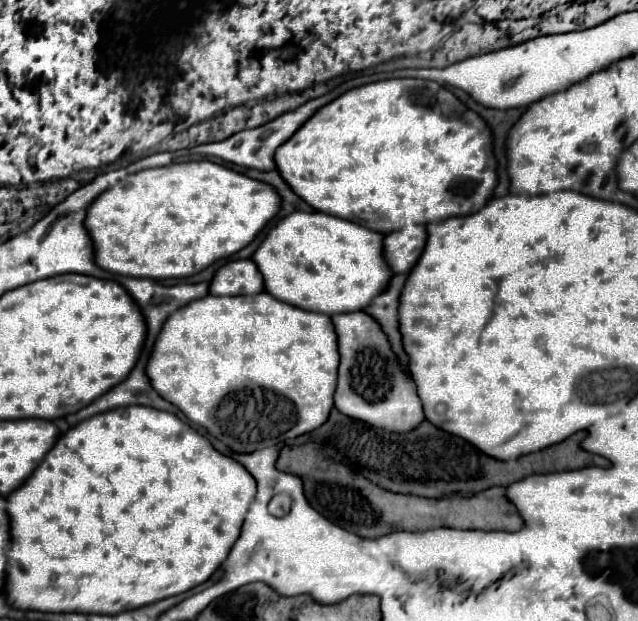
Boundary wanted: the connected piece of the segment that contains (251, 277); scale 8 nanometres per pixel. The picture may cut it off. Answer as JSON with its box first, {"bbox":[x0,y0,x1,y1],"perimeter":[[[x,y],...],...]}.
{"bbox":[209,259,263,295],"perimeter":[[[251,259],[229,261],[219,267],[209,283],[213,295],[249,295],[263,291],[263,277]]]}

